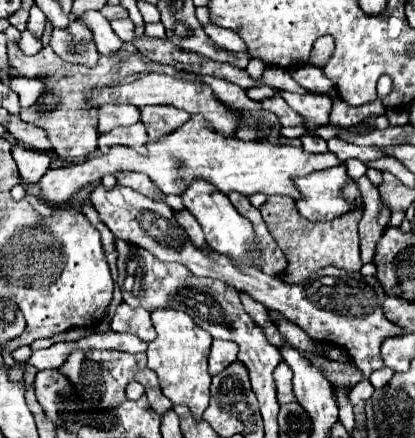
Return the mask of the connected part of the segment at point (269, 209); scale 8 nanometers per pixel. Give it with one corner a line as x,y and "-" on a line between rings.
356,182
346,184
342,189
346,199
358,202
360,206
346,216
338,216
330,222
310,222
300,216
294,198
290,196
270,196
262,206
262,218
268,226
268,232
274,236
276,244
284,252
288,266
286,272
280,276
282,282
286,284
298,284
304,278
308,278
312,272
326,268
326,266
338,266
342,270
360,270
362,260
358,256
358,220
362,218
362,196
358,192

